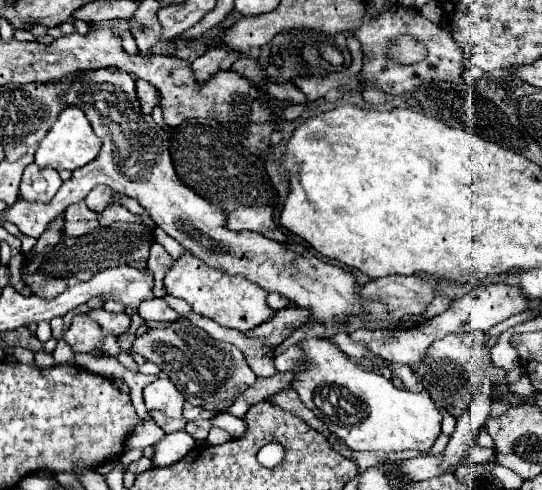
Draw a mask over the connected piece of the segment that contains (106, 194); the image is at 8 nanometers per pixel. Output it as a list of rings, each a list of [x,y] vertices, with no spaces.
[[[96,185],[96,187],[88,193],[88,197],[86,197],[84,201],[86,201],[88,209],[92,209],[92,211],[102,211],[102,209],[112,201],[112,195],[114,195],[112,189],[108,189],[108,187],[104,187],[104,185]]]

